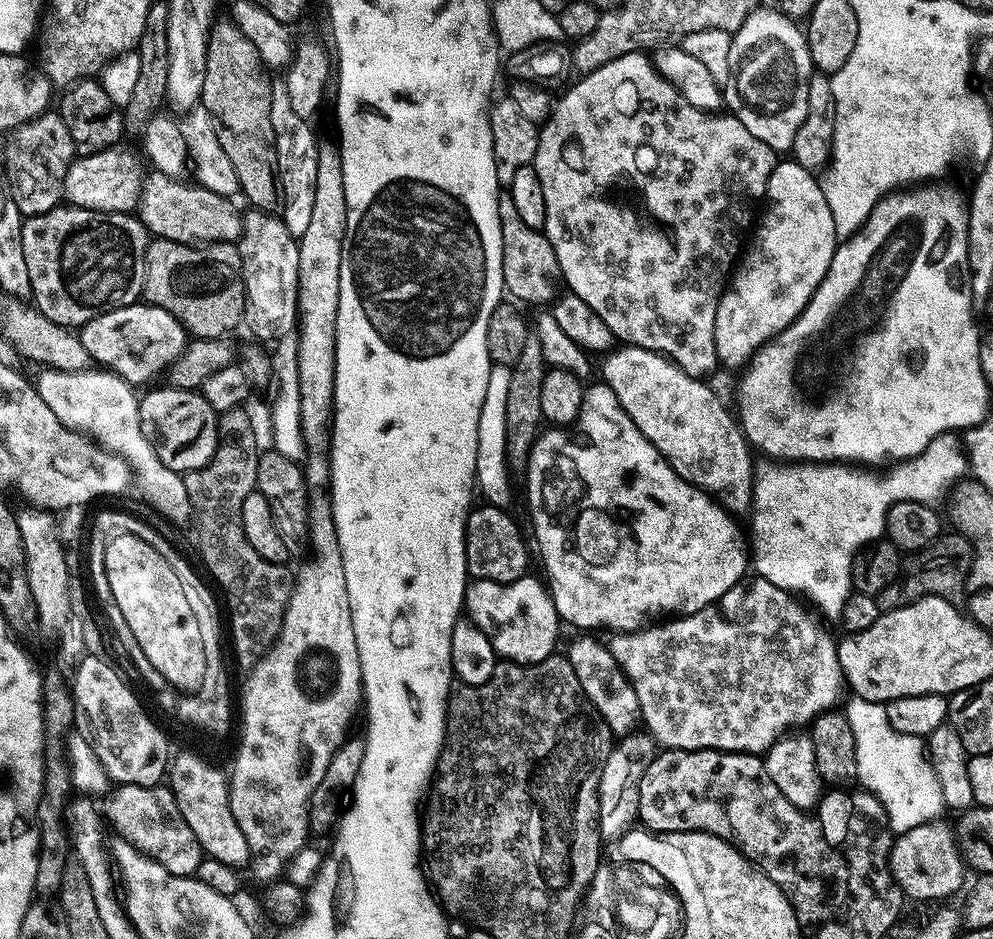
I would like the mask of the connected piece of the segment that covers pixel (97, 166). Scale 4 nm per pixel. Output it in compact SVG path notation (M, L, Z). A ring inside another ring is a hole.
M120 146L107 148L89 156L73 159L72 165L68 168L68 173L64 179L63 199L69 205L77 208L89 208L99 212L131 213L139 203L139 196L142 191L142 171L140 172L139 162L130 153L123 152L122 149L123 147Z

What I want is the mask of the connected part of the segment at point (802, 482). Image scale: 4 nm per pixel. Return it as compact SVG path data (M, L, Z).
M943 432L938 434L938 438L934 438L930 442L930 446L926 446L917 456L911 456L908 460L901 460L893 463L889 472L876 472L880 470L869 470L864 466L853 466L848 462L781 462L779 459L764 458L760 464L755 465L752 474L752 506L750 509L750 517L752 516L752 536L750 532L750 564L754 569L755 575L761 580L769 580L774 582L774 586L784 588L787 592L793 594L801 594L805 592L826 615L832 619L832 622L839 621L842 614L842 606L846 604L846 598L849 592L853 591L852 586L852 559L856 553L870 544L874 540L879 540L885 535L884 523L886 522L886 514L890 510L890 506L894 506L894 502L906 502L913 500L914 502L922 502L923 504L932 504L936 499L945 495L946 489L949 489L956 481L963 479L969 471L968 458L961 440L956 432Z

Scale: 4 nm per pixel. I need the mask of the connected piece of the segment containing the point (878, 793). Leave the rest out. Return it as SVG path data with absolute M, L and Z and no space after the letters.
M853 695L852 701L846 707L846 715L850 722L850 730L854 730L854 746L856 747L856 774L861 784L884 807L888 819L888 827L893 833L899 834L906 830L914 830L914 826L931 824L945 811L942 798L942 786L938 786L938 778L934 774L932 764L928 760L926 744L923 739L914 734L898 734L894 726L886 718L884 705L874 700L864 700Z

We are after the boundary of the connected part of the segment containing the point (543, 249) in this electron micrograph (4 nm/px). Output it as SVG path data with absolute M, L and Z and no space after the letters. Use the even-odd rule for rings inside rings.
M506 194L501 195L498 202L498 222L502 226L502 278L505 293L521 305L551 305L561 291L559 288L562 288L562 277L554 246L550 246L548 237L541 229L531 228L526 226L526 222L522 222L518 209L514 207L514 198Z

